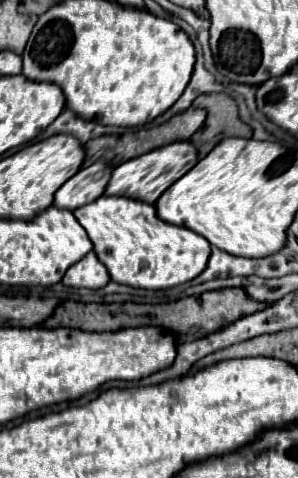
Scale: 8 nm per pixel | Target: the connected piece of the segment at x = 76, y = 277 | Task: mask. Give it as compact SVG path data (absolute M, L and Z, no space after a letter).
M89 252L83 260L73 264L63 276L63 284L73 288L103 288L109 280L109 272L95 252Z

